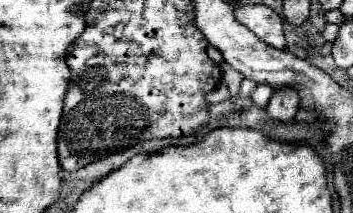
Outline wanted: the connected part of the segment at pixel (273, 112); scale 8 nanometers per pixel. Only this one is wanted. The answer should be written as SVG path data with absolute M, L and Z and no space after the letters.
M277 89L267 105L271 117L279 121L291 121L299 109L299 95L293 89Z

